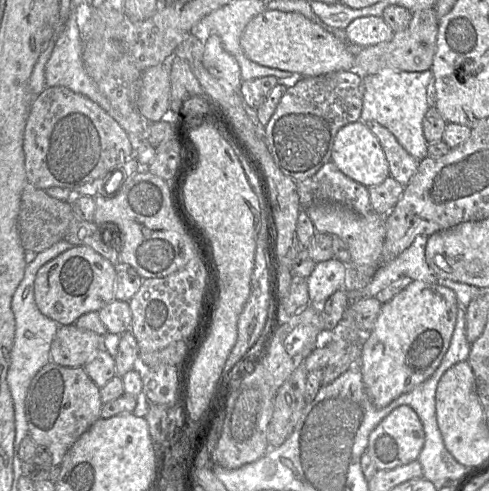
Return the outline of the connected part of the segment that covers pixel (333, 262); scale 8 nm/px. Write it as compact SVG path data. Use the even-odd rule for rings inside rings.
M333 258L318 262L307 278L309 301L312 306L320 306L334 292L344 289L346 265Z

